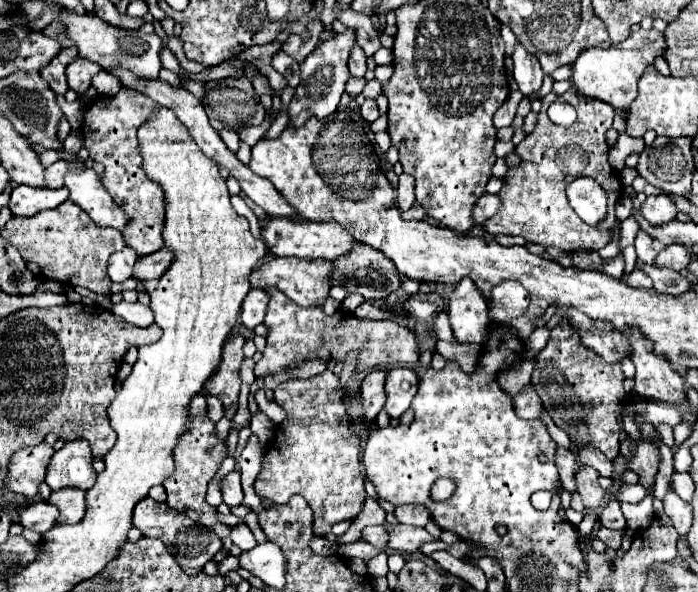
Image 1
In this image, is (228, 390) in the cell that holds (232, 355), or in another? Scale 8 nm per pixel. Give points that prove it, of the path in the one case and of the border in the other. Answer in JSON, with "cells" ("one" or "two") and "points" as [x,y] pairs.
{"cells":"one","points":[[224,373]]}

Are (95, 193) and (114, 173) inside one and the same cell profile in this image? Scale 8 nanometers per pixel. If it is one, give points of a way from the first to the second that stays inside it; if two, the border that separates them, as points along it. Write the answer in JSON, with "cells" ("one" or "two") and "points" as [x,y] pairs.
{"cells":"two","points":[[101,178],[103,186],[115,201],[115,204],[118,204],[119,208],[126,212],[129,223],[126,225],[126,229],[122,231]]}

